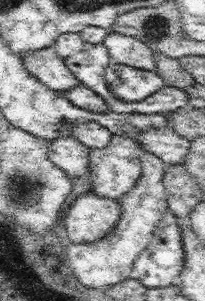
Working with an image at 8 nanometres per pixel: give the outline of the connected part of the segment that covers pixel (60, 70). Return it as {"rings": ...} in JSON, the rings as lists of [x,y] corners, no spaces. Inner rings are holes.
{"rings":[[[54,46],[25,50],[19,57],[23,66],[48,88],[59,91],[72,88],[78,83]]]}

